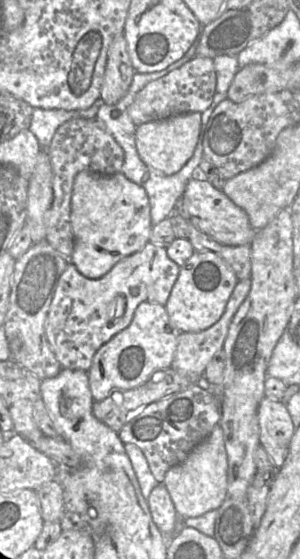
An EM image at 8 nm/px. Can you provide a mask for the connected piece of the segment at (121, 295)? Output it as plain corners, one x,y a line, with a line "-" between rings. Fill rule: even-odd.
151,241
138,252
118,262
99,279
86,278
70,263
59,279
48,314
48,340
62,367
87,372
97,350
130,325
140,303
166,304
179,271
180,266
168,257
166,247

